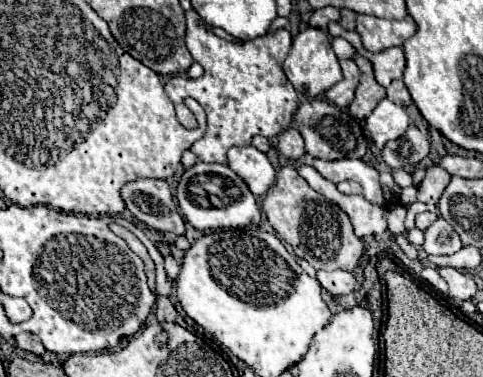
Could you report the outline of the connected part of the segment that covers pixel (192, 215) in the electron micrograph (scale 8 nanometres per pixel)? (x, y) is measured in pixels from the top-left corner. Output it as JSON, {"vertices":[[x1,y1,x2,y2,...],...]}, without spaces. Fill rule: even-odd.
{"vertices":[[197,161,191,169,185,169,185,173,183,173,183,177,181,177,179,185,177,185,177,201,179,201,179,207,181,207,183,215,185,215,185,219,187,219,195,229,201,229,201,231,207,231,207,229,237,229,237,227,247,227,247,225,251,225,251,223,259,223,259,217,261,217,261,209,259,209,259,205,257,205,257,201,255,201,255,195,249,191,247,183,245,183,235,171,231,171,229,165,221,165,221,163,203,163,203,161],[197,173,217,173,217,175,223,175,223,177,233,179,233,183,241,189,241,197,239,197,237,201,229,203,229,205,223,207,223,209,203,209,203,207,199,207,199,205,193,205,193,203,189,201,189,197,187,197,187,183,189,183,189,179,191,179,193,175,197,175]]}

